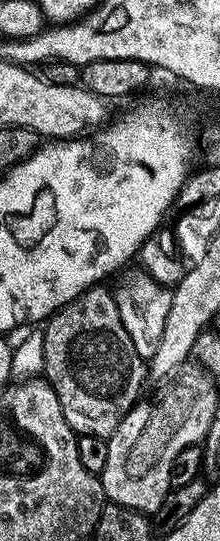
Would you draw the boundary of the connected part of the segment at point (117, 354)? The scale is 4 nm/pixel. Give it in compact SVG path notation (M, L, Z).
M105 286L86 288L74 300L62 305L44 321L43 376L55 390L59 406L63 406L63 418L67 418L67 426L71 426L71 430L77 436L108 438L142 395L141 383L145 380L145 372L147 376L147 364L135 350L135 342L131 342L131 334L127 334L123 318L119 318L119 306L112 291L108 287L106 289L101 287Z

